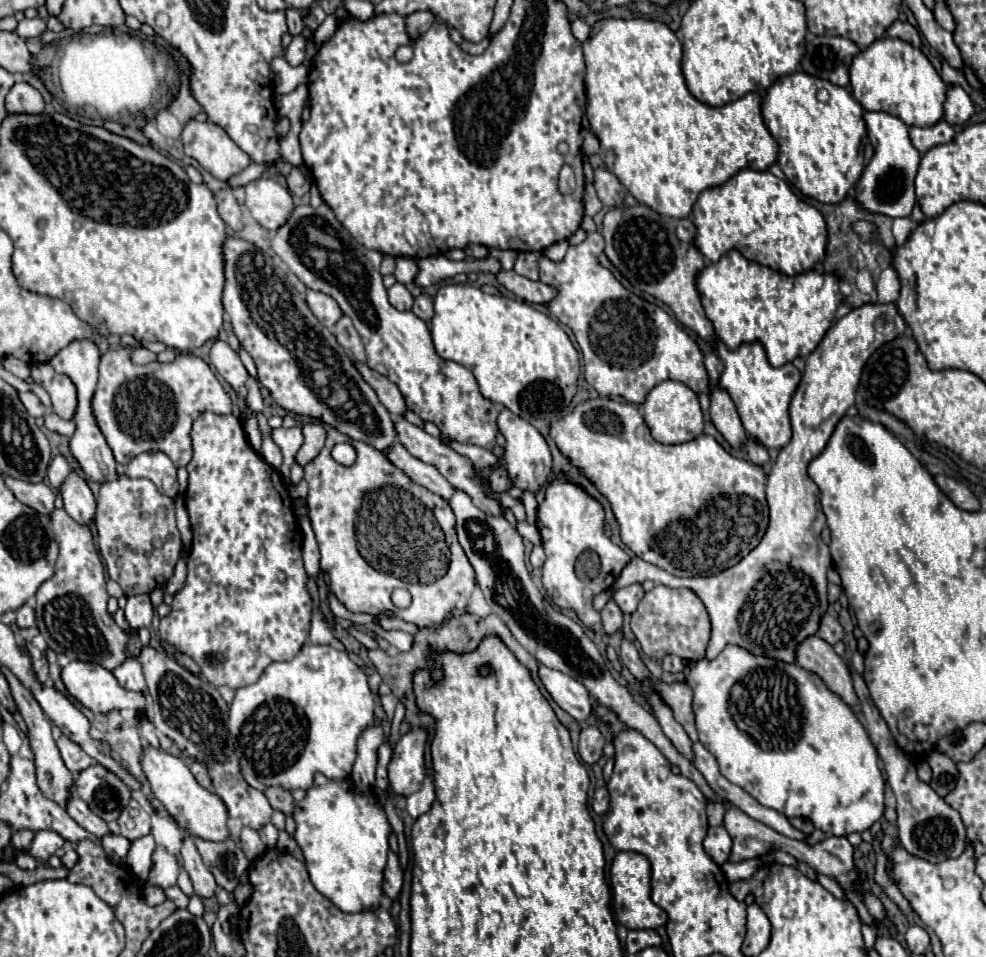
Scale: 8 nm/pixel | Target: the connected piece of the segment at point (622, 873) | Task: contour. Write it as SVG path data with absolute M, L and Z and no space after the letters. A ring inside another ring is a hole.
M618 852L610 866L610 884L614 894L614 912L622 926L630 930L642 928L660 928L666 924L666 912L656 906L650 898L650 864L642 854L636 852Z

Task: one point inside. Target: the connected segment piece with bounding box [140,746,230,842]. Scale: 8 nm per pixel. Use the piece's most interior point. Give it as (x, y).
(203, 814)

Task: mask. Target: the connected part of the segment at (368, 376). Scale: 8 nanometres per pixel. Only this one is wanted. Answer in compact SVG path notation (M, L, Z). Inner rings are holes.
M356 362L356 366L358 366L362 378L364 378L364 380L370 384L370 388L378 394L380 402L384 404L384 408L386 408L390 414L394 414L394 416L404 416L404 414L408 412L408 406L406 406L406 402L404 402L404 396L400 394L398 386L396 386L394 382L390 382L390 380L384 378L382 374L370 370L366 364L358 364L358 362Z

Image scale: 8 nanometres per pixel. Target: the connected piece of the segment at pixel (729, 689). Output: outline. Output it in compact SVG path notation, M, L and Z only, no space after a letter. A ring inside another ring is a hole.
M726 646L720 652L720 656L716 656L714 660L702 658L702 660L694 662L688 676L686 676L686 682L694 690L694 714L696 714L696 726L698 726L700 742L718 760L720 772L732 784L744 788L762 806L774 808L776 812L784 812L788 818L792 818L792 816L810 818L812 824L828 836L848 836L848 834L854 834L854 832L870 830L884 816L884 778L882 778L882 770L880 770L880 764L878 764L878 752L876 752L874 744L870 742L870 738L868 738L866 730L862 728L854 710L848 708L836 694L832 694L816 674L812 674L812 672L808 672L808 670L796 666L796 664L786 664L786 662L780 662L780 660L774 660L774 658L764 658L764 656L752 656L738 646ZM736 686L748 686L748 688L744 688L742 694L736 696Z

